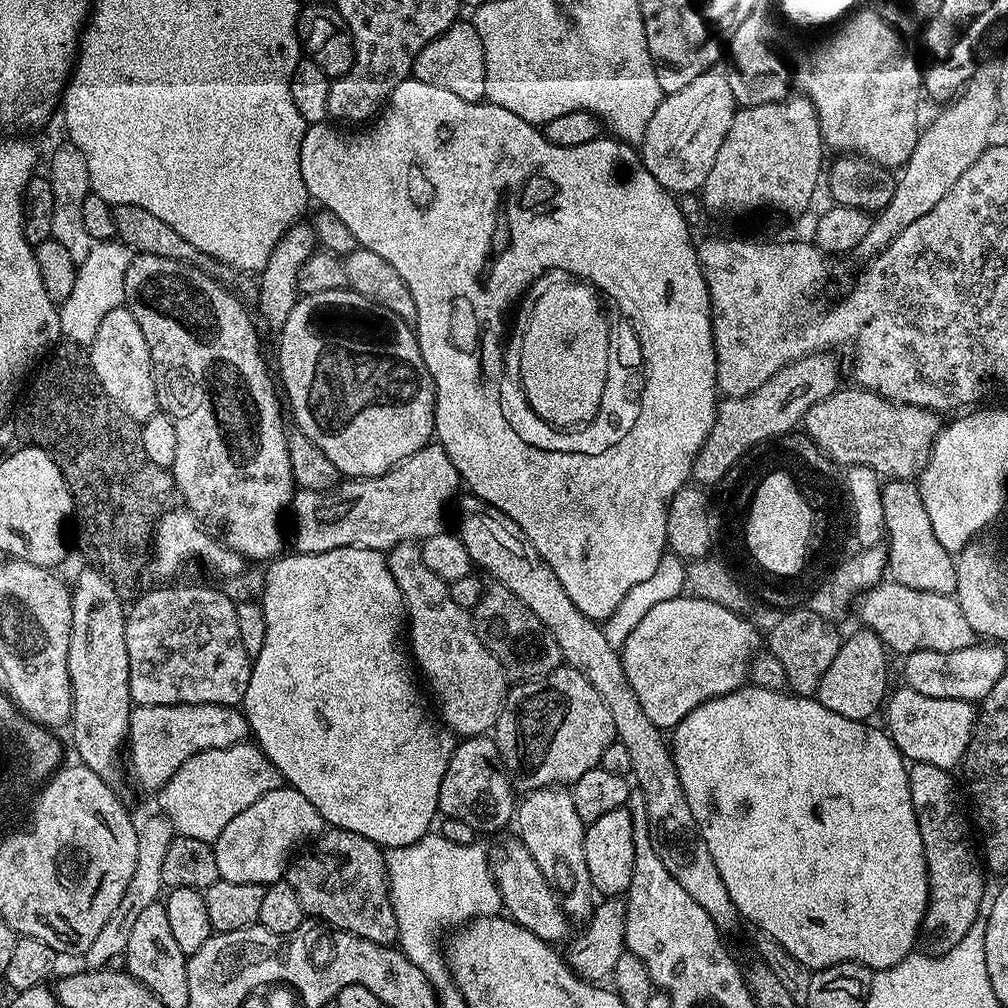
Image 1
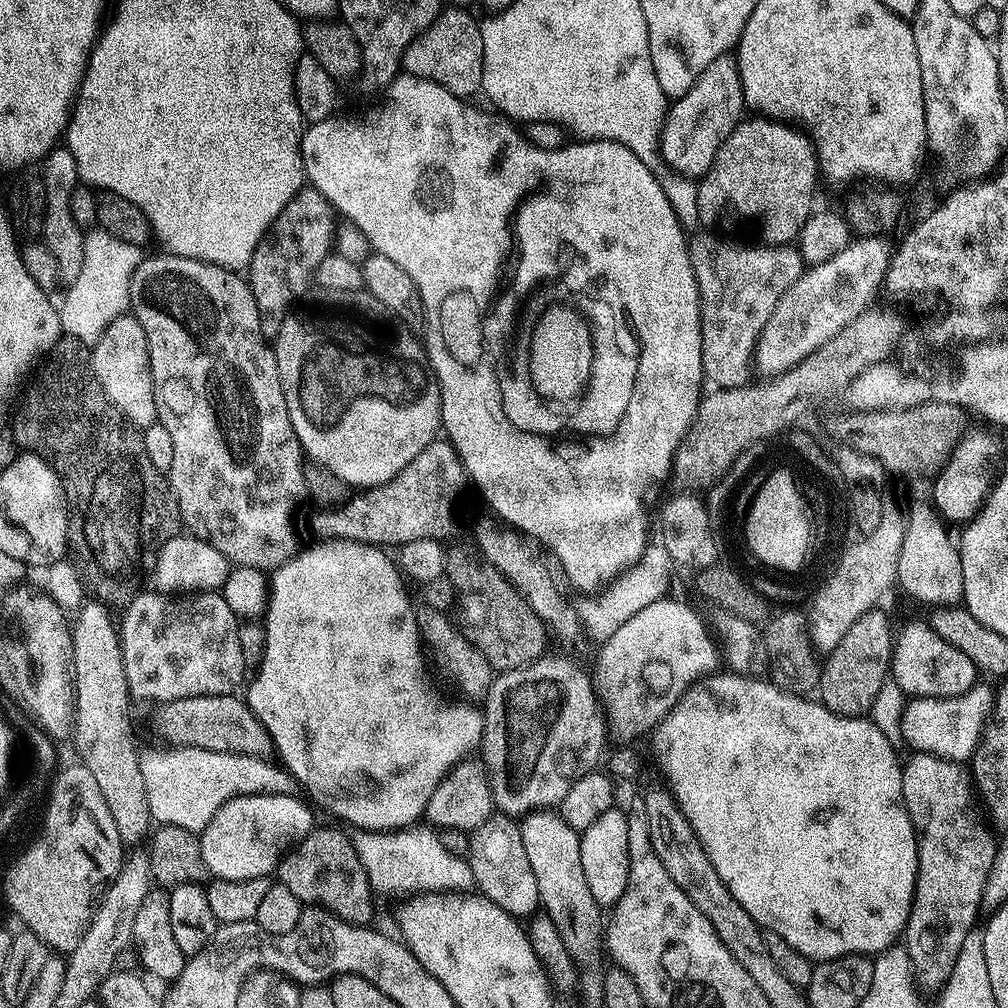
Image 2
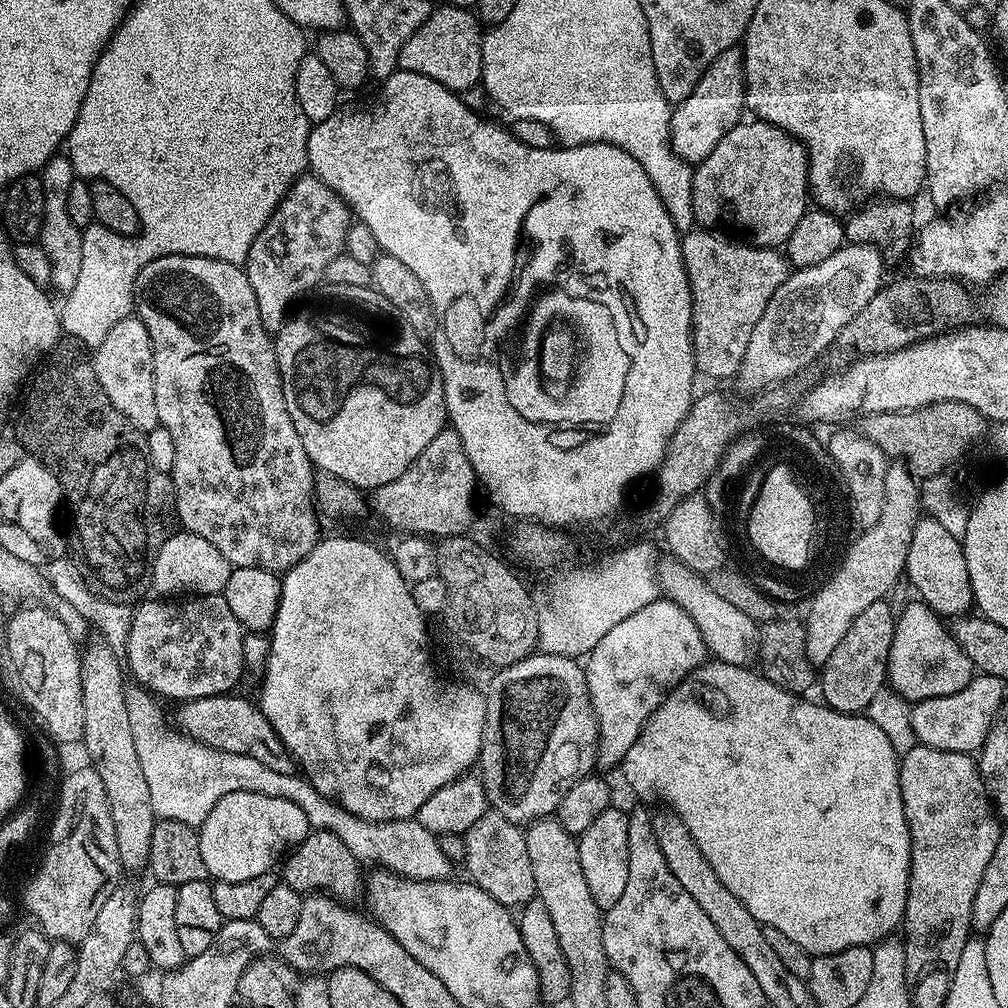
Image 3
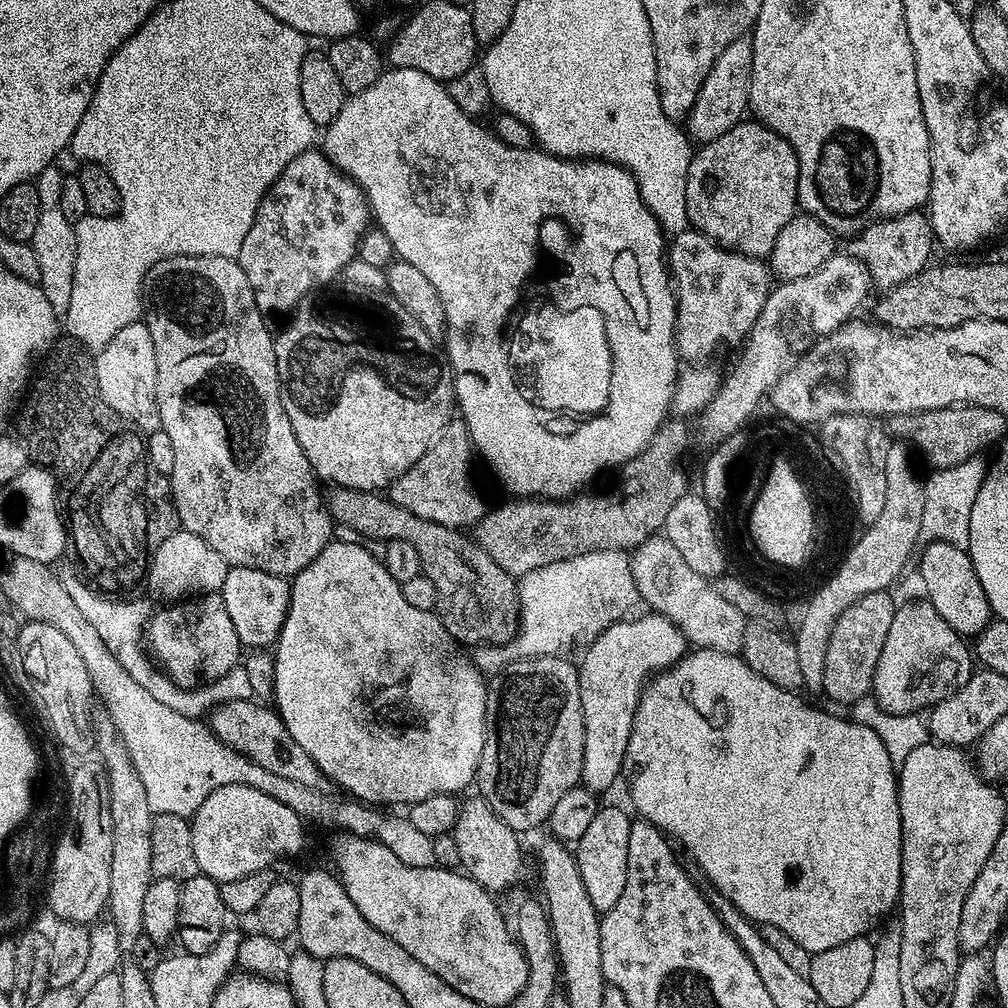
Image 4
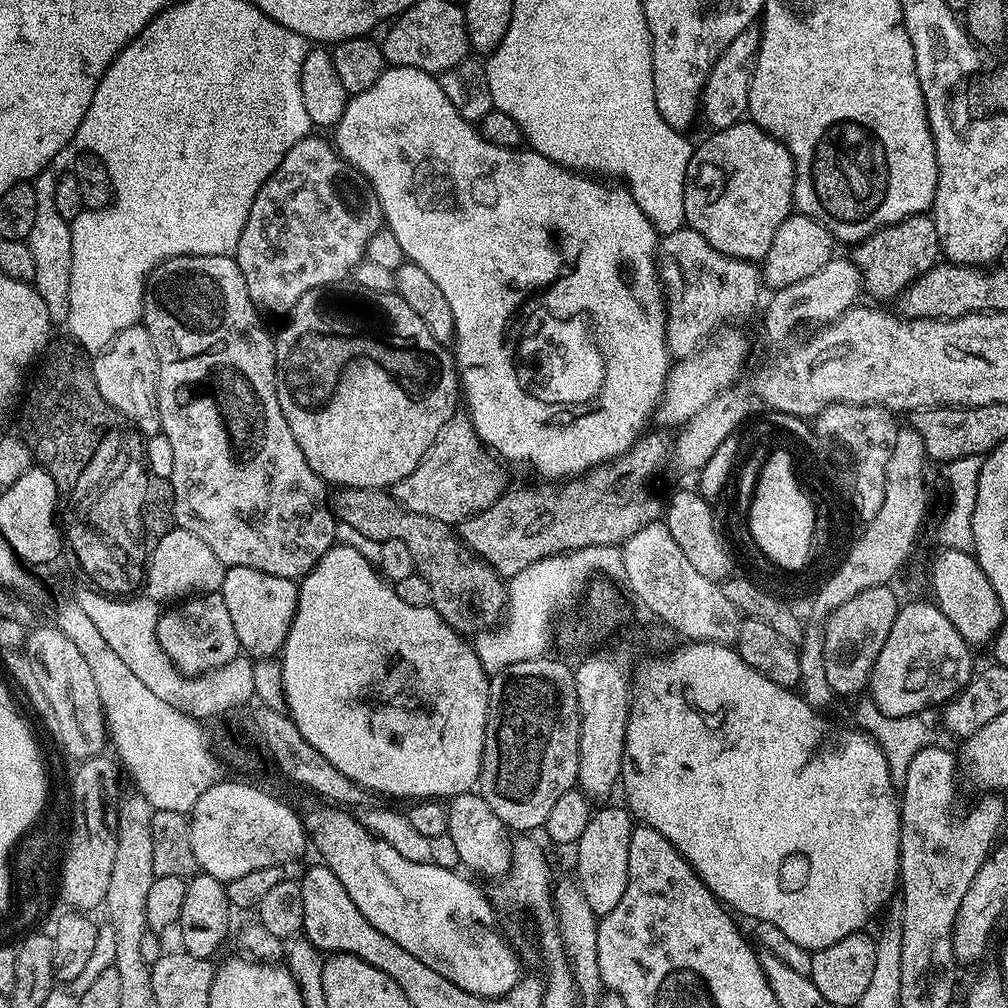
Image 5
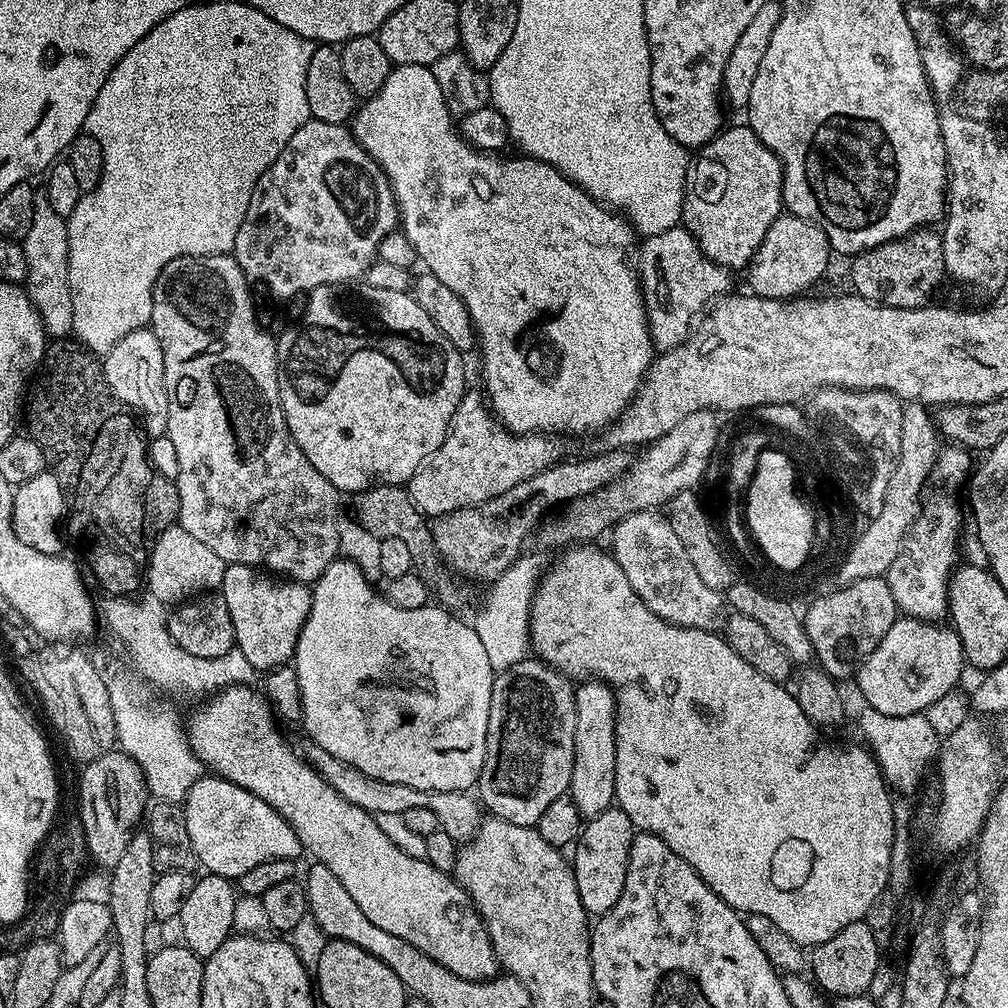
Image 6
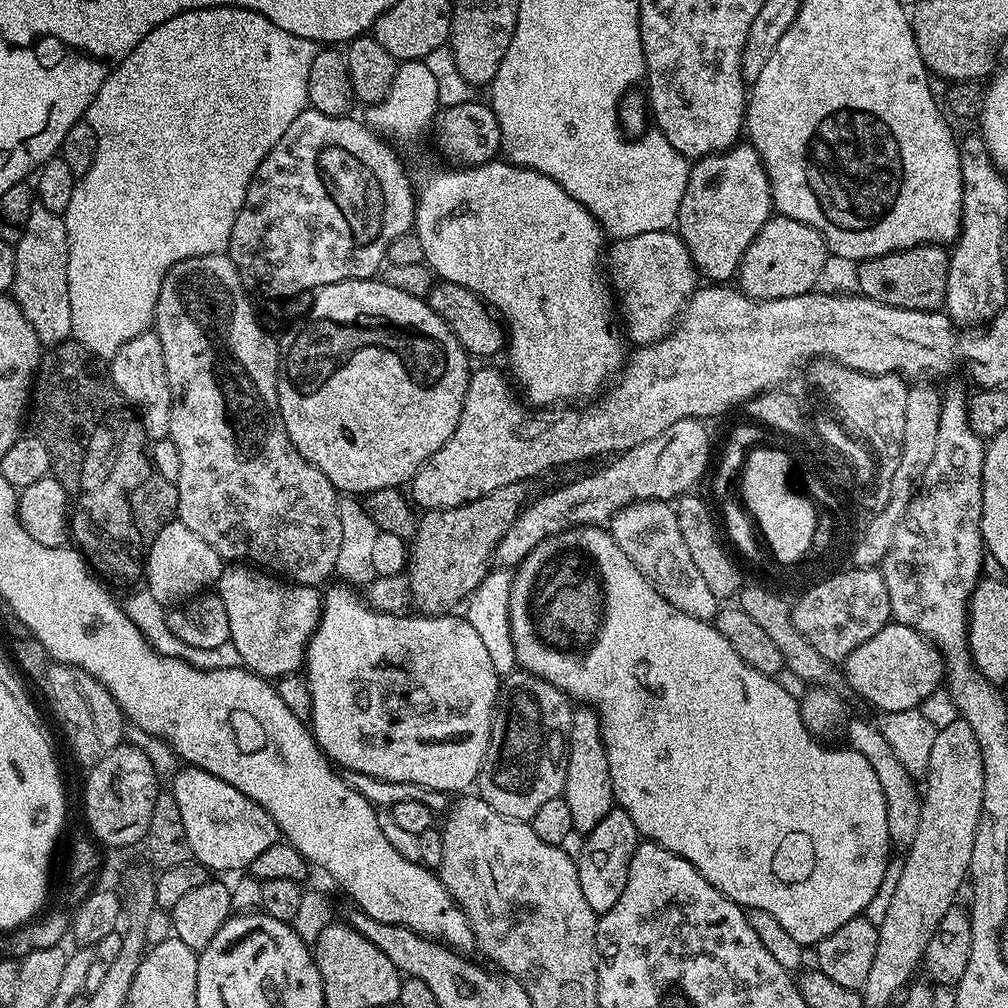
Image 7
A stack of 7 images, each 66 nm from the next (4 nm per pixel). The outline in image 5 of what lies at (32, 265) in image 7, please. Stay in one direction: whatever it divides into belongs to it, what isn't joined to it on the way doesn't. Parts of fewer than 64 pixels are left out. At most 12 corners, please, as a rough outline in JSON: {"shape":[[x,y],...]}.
{"shape":[[57,173],[34,187],[27,246],[36,293],[53,322],[70,310],[69,221],[54,206]]}

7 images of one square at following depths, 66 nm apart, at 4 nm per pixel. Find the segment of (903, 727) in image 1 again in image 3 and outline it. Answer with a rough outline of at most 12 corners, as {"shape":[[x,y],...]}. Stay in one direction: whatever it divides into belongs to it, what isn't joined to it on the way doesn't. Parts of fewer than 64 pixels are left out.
{"shape":[[976,674],[958,694],[915,701],[915,739],[979,753],[1005,681]]}

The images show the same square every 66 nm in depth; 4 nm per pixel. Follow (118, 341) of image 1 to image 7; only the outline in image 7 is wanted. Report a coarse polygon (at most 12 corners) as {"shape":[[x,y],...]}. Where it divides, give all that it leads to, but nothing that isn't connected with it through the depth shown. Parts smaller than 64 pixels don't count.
{"shape":[[138,334],[110,357],[121,397],[149,441],[169,439],[162,342]]}

